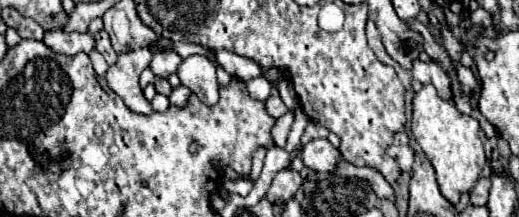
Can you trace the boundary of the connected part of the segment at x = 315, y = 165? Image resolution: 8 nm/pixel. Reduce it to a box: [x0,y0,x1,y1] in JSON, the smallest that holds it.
[303,139,341,173]

